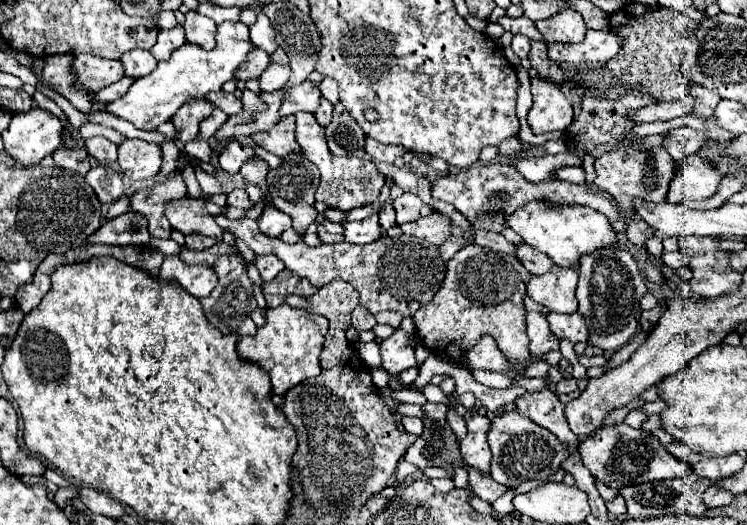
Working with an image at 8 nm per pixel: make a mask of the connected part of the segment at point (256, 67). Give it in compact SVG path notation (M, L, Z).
M253 48L253 52L249 52L249 56L245 58L245 64L241 64L241 68L237 68L237 82L247 82L251 78L259 78L265 70L265 62L271 62L269 54L261 48Z

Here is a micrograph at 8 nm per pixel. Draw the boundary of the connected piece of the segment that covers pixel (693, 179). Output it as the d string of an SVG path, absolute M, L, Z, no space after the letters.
M693 154L679 162L677 176L673 176L667 192L669 204L683 204L687 200L705 200L717 192L719 180L723 176L711 160Z

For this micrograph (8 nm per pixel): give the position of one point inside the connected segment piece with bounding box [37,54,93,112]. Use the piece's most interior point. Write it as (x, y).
(57, 73)

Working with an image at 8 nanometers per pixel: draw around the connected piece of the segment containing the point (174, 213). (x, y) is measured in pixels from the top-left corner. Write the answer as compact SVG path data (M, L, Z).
M183 196L181 200L171 200L165 206L165 218L175 230L183 234L201 232L203 236L211 238L221 238L223 234L221 226L217 226L217 222L207 211L205 201L199 198Z

